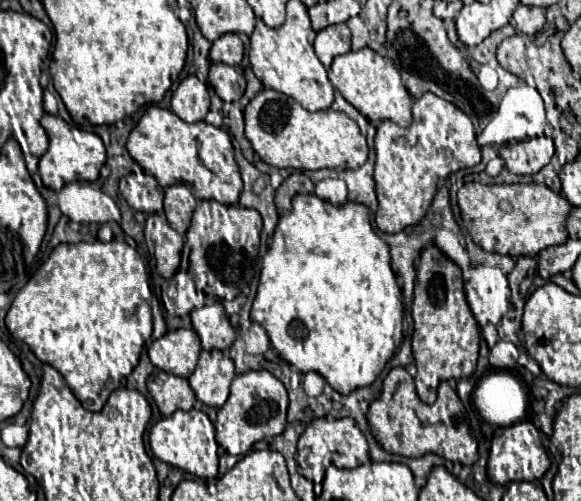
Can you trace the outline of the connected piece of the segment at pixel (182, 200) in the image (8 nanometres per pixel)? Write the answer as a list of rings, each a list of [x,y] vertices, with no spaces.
[[[174,184],[174,186],[166,188],[164,211],[170,226],[176,232],[186,234],[186,230],[190,226],[190,220],[192,220],[194,206],[196,206],[196,198],[192,196],[192,192],[186,184]]]

